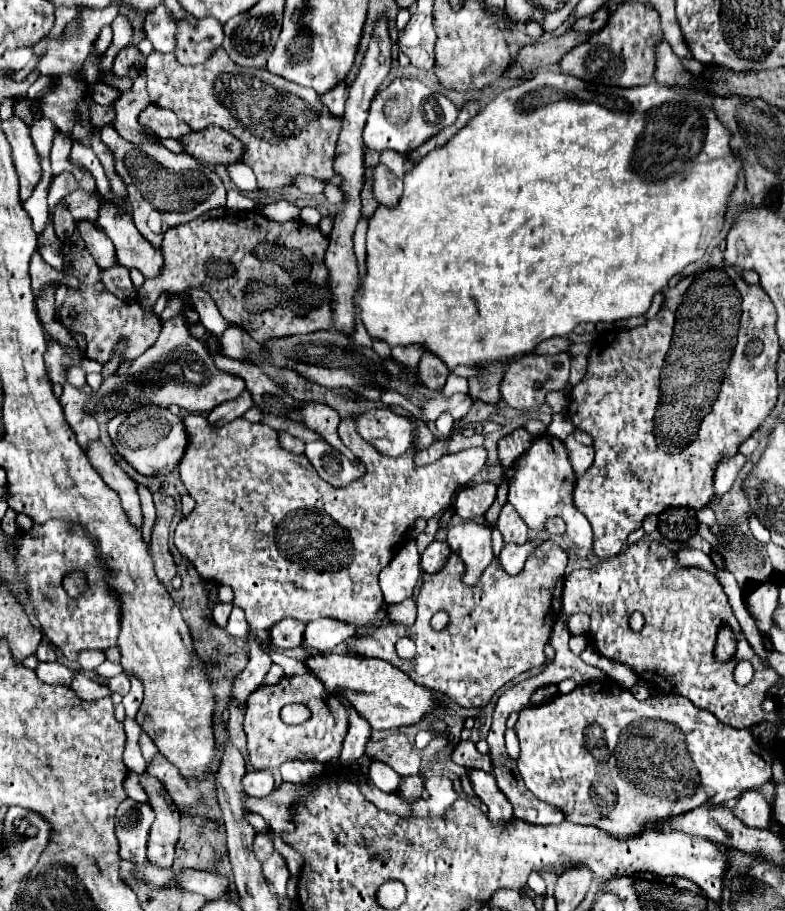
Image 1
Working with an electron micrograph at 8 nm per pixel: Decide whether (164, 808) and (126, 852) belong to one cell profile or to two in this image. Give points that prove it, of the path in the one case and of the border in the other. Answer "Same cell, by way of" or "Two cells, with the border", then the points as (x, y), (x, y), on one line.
Two cells, with the border (148, 803), (154, 810), (154, 822), (151, 826), (148, 835), (148, 861)

